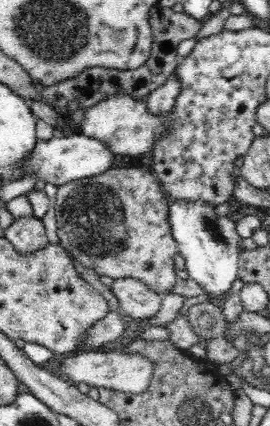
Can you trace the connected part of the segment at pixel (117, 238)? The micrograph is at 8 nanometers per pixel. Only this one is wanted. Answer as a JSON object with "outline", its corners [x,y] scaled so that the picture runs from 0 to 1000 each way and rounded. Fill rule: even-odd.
{"outline":[[[493,390],[396,397],[396,404],[352,415],[222,434],[196,474],[222,575],[359,643],[426,655],[493,650],[607,697],[659,657],[641,617],[659,580],[619,516],[626,479],[611,462],[615,451],[567,404]]]}

